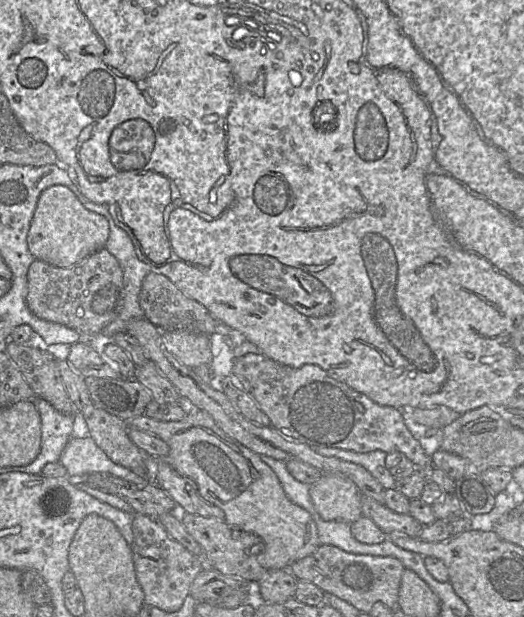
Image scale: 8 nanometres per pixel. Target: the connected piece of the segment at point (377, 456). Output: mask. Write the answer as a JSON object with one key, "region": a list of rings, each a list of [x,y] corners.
{"region":[[[314,448],[314,451],[327,457],[336,457],[363,466],[376,478],[385,489],[394,489],[396,479],[385,466],[387,453],[382,450],[374,450],[359,453],[341,448]]]}

